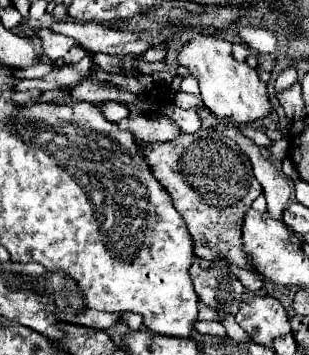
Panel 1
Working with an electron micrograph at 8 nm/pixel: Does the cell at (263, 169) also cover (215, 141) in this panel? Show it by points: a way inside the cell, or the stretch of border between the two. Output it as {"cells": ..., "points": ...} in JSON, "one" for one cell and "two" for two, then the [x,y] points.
{"cells":"two","points":[[223,131],[228,137],[236,141],[240,149],[250,158],[255,178],[260,182],[263,192]]}

